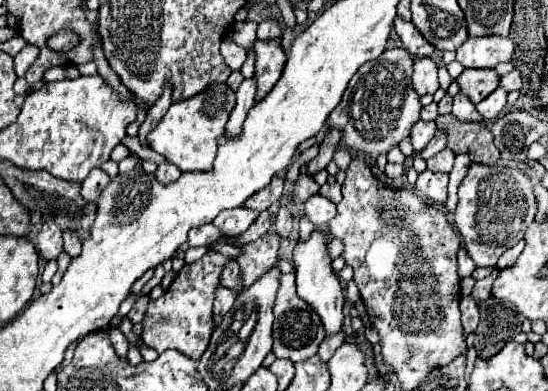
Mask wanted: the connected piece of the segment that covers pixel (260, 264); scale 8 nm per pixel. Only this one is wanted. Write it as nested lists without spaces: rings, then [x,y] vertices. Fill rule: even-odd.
[[[270,231],[264,233],[260,239],[240,245],[240,255],[236,257],[238,265],[240,265],[240,279],[244,283],[244,289],[248,289],[262,273],[266,273],[266,269],[270,269],[270,265],[274,265],[278,261],[278,247],[280,247],[280,235]]]

